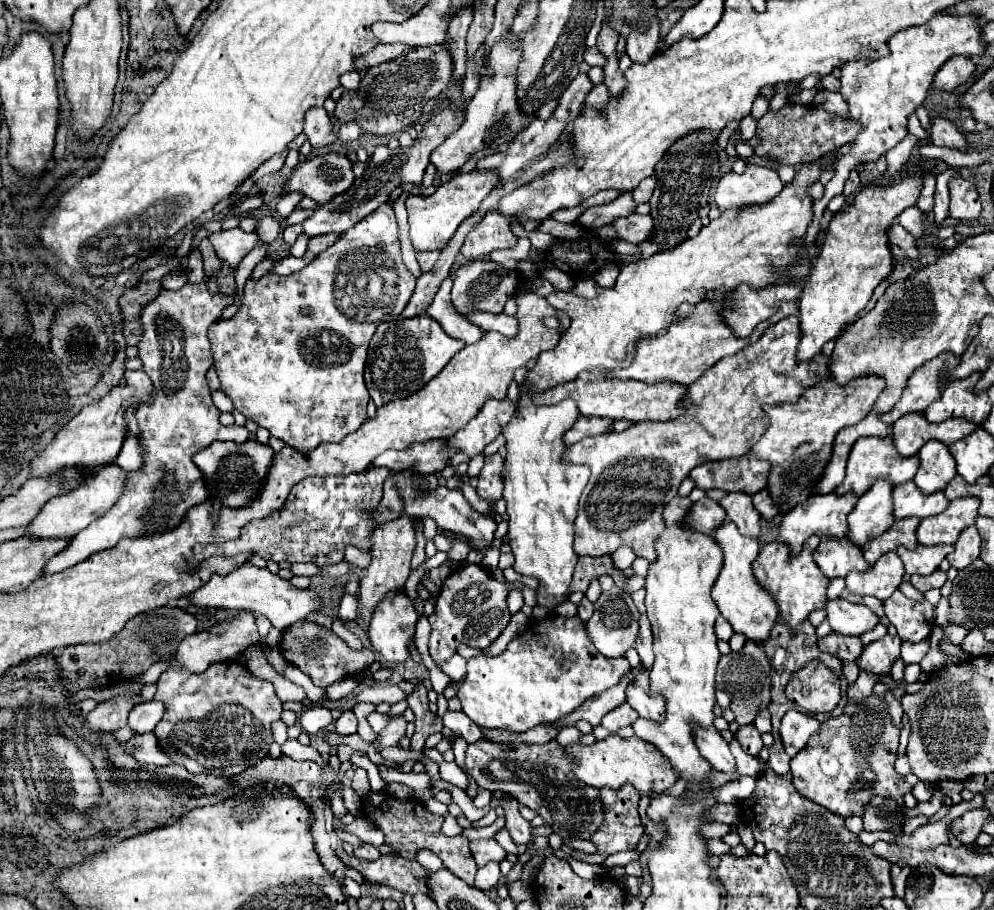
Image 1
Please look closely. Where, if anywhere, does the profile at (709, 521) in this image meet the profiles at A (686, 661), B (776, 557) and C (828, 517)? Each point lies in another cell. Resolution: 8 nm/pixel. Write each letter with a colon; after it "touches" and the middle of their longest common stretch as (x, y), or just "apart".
A: touches (691, 529)
B: apart
C: apart

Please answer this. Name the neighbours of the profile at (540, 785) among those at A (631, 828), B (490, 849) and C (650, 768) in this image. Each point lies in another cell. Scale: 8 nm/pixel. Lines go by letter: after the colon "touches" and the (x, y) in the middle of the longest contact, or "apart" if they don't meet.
A: touches (603, 815)
B: apart
C: touches (575, 773)

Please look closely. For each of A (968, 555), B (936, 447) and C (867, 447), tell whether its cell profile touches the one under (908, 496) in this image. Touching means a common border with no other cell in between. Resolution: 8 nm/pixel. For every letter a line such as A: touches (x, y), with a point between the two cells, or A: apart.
A: apart
B: touches (923, 491)
C: touches (903, 482)

